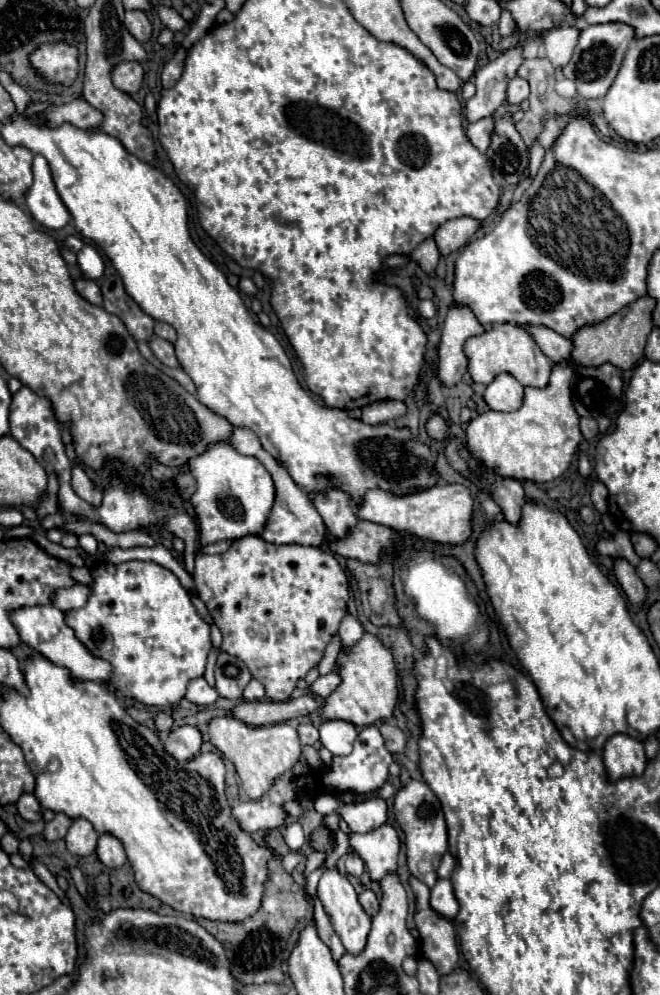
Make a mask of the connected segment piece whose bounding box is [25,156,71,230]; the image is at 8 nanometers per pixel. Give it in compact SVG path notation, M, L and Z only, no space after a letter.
M43 156L33 158L33 178L33 186L25 196L27 208L43 226L53 230L63 228L71 220L71 214L55 190L51 170Z

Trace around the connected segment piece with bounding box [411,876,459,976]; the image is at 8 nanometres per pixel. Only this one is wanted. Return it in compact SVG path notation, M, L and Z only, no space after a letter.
M411 876L411 888L417 896L415 904L415 924L421 936L421 950L427 960L433 962L439 976L447 976L457 968L457 936L453 924L441 918L429 906L429 888Z

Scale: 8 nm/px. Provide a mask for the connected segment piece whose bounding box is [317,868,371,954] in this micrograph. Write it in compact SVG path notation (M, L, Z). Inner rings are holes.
M329 868L319 880L317 896L323 904L323 908L327 910L327 916L331 920L335 932L339 934L339 938L345 946L345 952L347 954L361 954L363 946L367 944L367 934L371 930L371 916L363 910L363 906L359 906L359 898L357 898L355 888L351 886L351 882L345 876L341 876L337 872L337 868Z

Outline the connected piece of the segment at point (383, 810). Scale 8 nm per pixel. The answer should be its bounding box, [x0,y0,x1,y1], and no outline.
[335,798,387,834]

